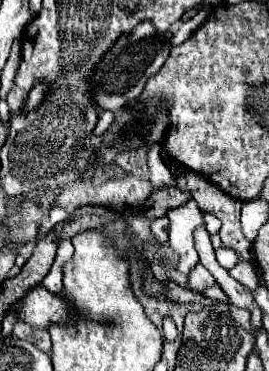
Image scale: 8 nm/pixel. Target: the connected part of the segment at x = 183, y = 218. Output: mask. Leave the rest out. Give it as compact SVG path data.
M190 199L186 205L168 211L166 217L170 219L168 247L178 257L178 261L174 263L174 269L184 273L184 275L188 275L192 271L192 267L198 263L194 241L192 241L192 231L198 225L204 223L202 221L202 211L196 205L196 201Z

